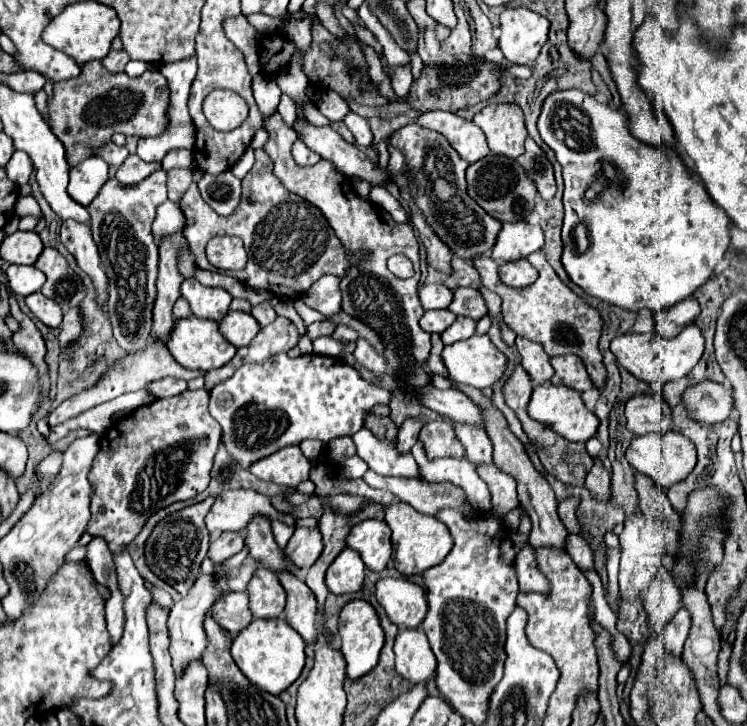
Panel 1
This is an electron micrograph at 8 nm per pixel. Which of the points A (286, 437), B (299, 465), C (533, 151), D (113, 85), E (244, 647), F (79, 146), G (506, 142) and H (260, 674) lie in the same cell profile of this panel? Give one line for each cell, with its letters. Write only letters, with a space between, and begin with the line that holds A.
A
B
C
D F
E H
G

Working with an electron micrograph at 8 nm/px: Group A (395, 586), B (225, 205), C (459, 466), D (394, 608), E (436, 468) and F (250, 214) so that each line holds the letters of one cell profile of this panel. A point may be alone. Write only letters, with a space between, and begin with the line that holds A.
A D
B
C E
F

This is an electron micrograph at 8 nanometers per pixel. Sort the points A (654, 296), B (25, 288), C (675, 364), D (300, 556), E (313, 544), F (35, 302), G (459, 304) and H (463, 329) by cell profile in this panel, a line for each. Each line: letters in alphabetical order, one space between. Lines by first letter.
A
B
C
D E
F
G
H

